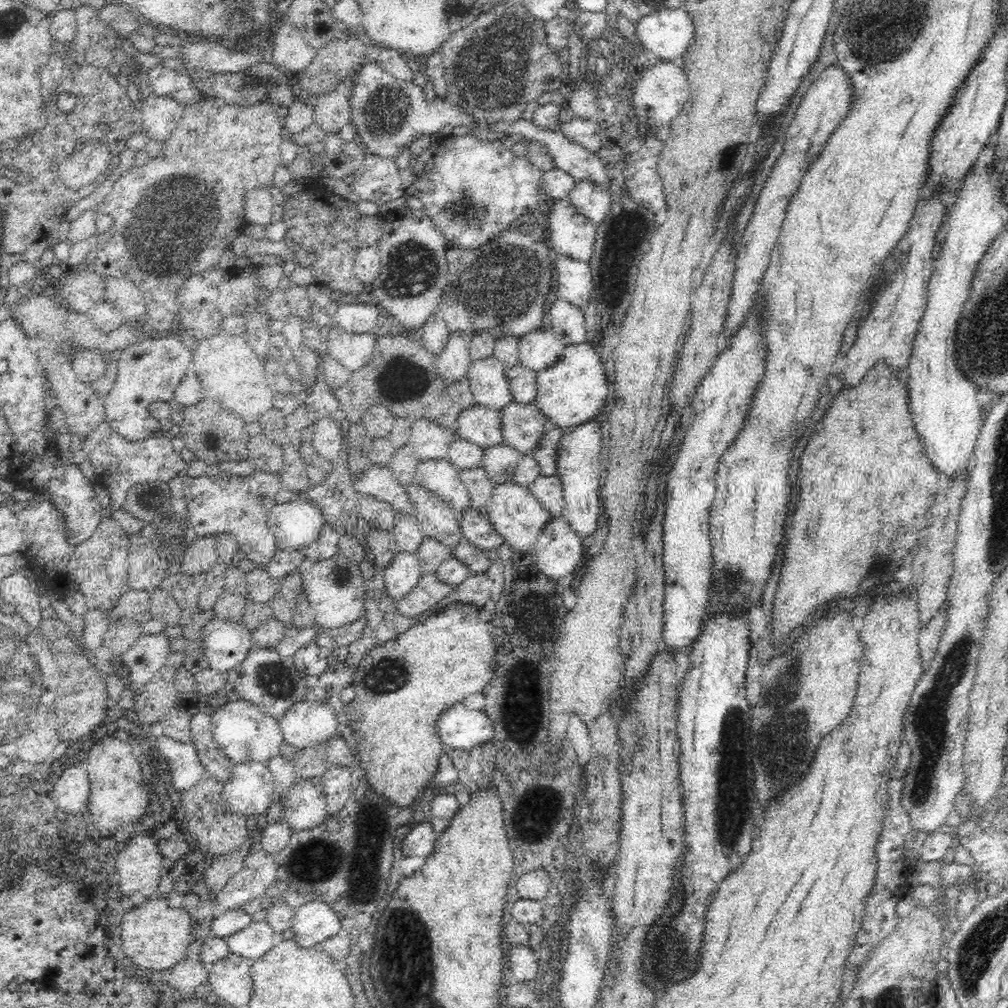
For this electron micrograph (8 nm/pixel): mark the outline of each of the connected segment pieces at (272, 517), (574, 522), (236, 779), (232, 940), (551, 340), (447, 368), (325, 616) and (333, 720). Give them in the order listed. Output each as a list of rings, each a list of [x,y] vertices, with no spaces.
[[[302,496],[274,505],[267,516],[268,526],[282,550],[305,551],[320,537],[325,522],[321,508]]]
[[[592,419],[573,427],[570,432],[565,432],[557,450],[556,472],[561,477],[565,500],[565,509],[561,517],[582,540],[596,533],[598,529],[596,525],[600,518],[598,492],[605,473],[605,464],[600,461],[602,439],[600,423]]]
[[[238,763],[233,766],[230,778],[223,784],[221,795],[233,812],[257,817],[267,813],[274,803],[274,785],[274,774],[267,763]]]
[[[252,922],[244,930],[224,939],[230,952],[252,962],[266,954],[276,944],[274,930],[266,922]]]
[[[538,329],[519,338],[519,362],[536,373],[552,366],[565,347],[556,333]]]
[[[450,333],[444,350],[437,356],[437,371],[447,382],[458,382],[466,378],[473,358],[469,349],[469,338],[462,333]]]
[[[342,553],[332,558],[315,562],[310,571],[303,574],[303,590],[307,594],[315,621],[320,627],[335,629],[350,625],[362,617],[369,583],[360,571],[360,563]]]
[[[304,698],[294,702],[278,719],[284,743],[296,748],[297,751],[324,745],[337,734],[338,715],[332,710],[328,699],[319,702]]]

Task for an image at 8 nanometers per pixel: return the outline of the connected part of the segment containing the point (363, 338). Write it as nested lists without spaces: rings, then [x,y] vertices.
[[[331,323],[327,348],[330,355],[350,372],[362,368],[374,354],[377,332],[352,334]]]

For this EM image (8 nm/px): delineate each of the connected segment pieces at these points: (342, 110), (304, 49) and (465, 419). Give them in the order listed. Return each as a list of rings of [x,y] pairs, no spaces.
[[[326,92],[317,98],[313,122],[320,124],[325,132],[337,133],[344,124],[350,122],[350,102],[348,95],[340,92]]]
[[[290,22],[278,27],[278,31],[271,39],[274,46],[272,62],[288,75],[304,70],[314,58],[316,50]]]
[[[474,404],[463,409],[457,423],[457,437],[482,448],[503,444],[501,414],[497,410]]]

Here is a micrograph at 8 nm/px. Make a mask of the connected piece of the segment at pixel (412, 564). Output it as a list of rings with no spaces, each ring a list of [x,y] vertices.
[[[400,551],[382,573],[388,594],[397,601],[417,585],[423,570],[416,553]]]

